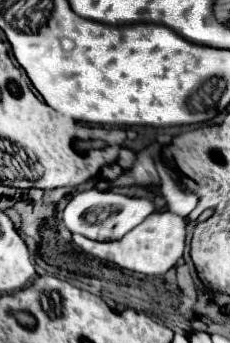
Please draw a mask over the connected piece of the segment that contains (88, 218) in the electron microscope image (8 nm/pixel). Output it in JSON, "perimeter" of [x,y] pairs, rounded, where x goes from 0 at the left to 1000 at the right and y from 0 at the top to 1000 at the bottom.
{"perimeter":[[[417,548],[330,566],[278,612],[278,653],[304,676],[357,682],[391,700],[522,700],[548,676],[600,659],[643,624],[670,618],[670,595],[643,577],[565,577],[504,560],[435,560]]]}

